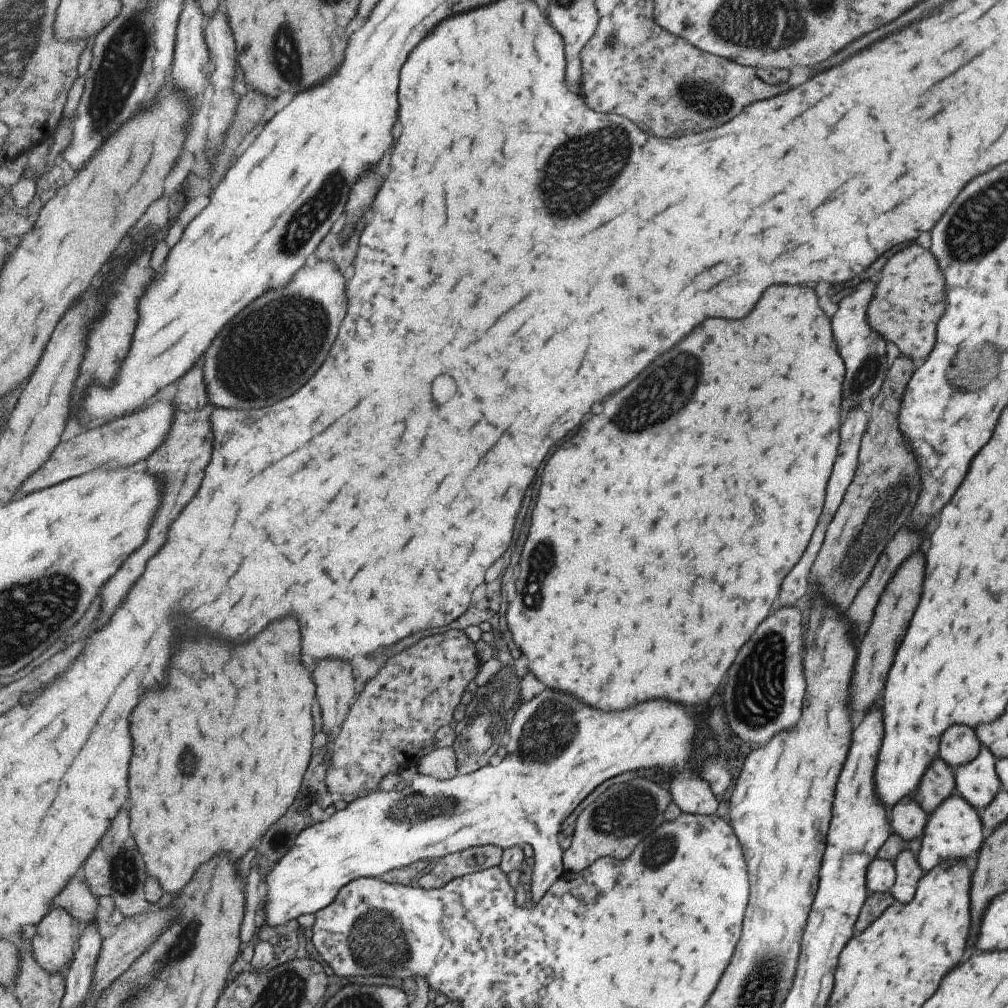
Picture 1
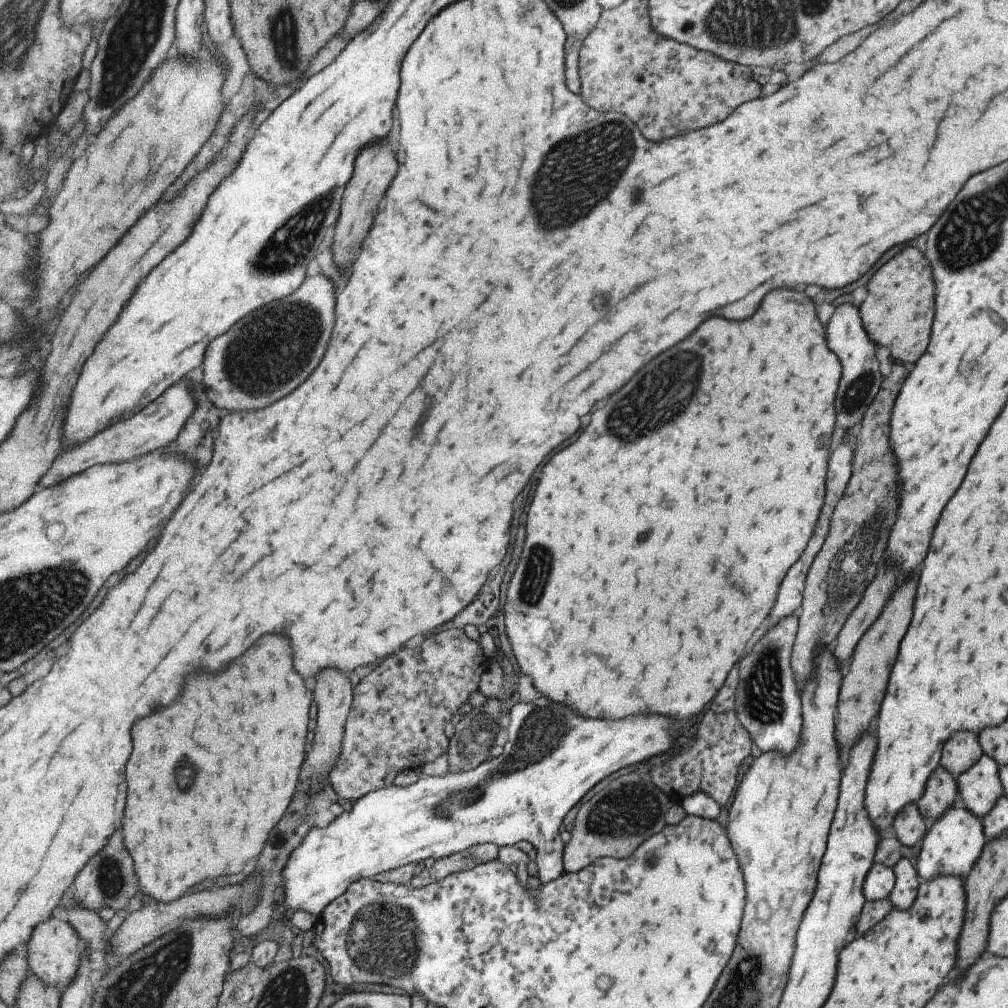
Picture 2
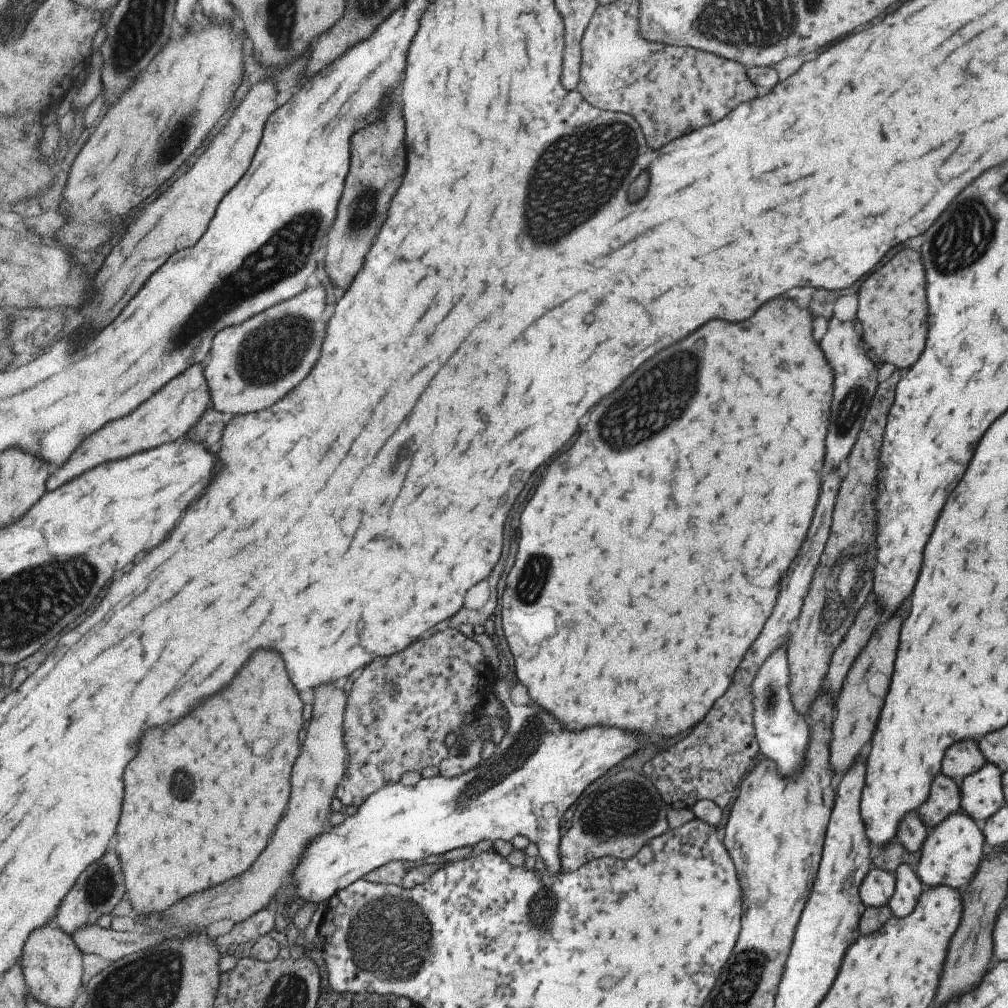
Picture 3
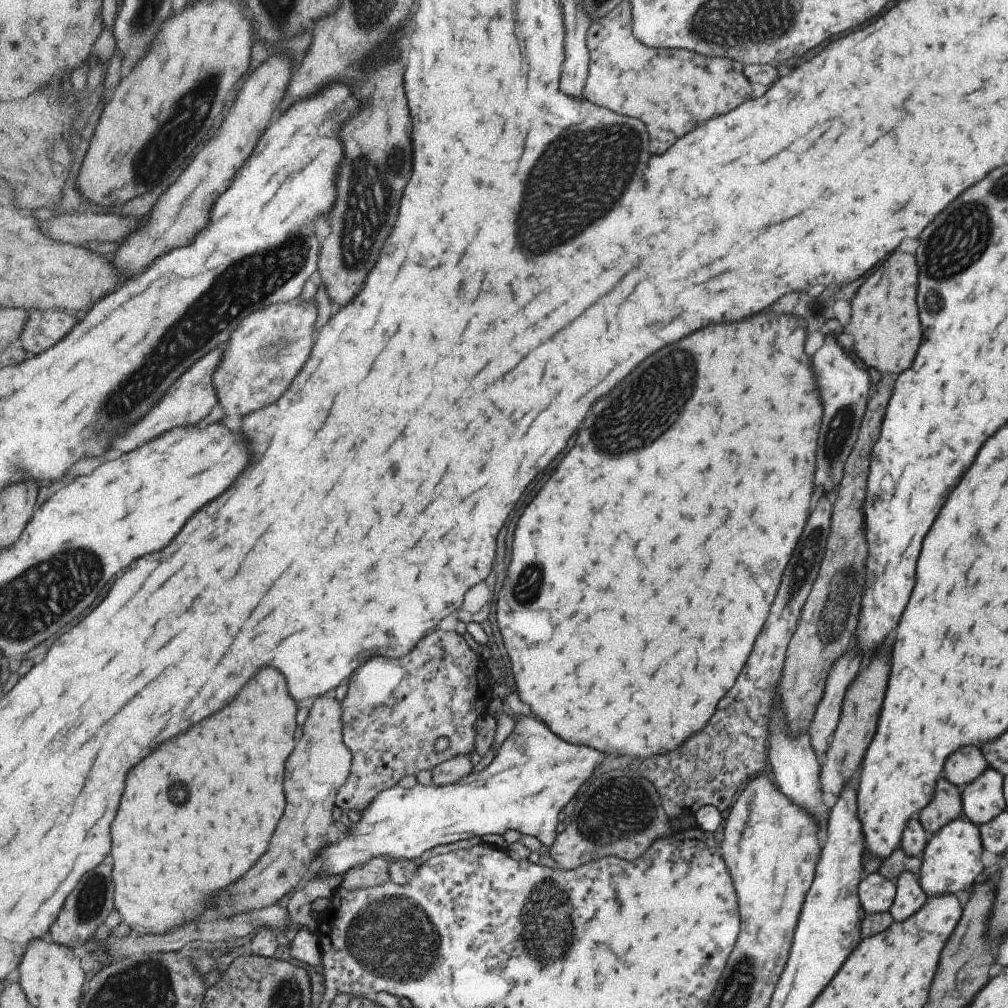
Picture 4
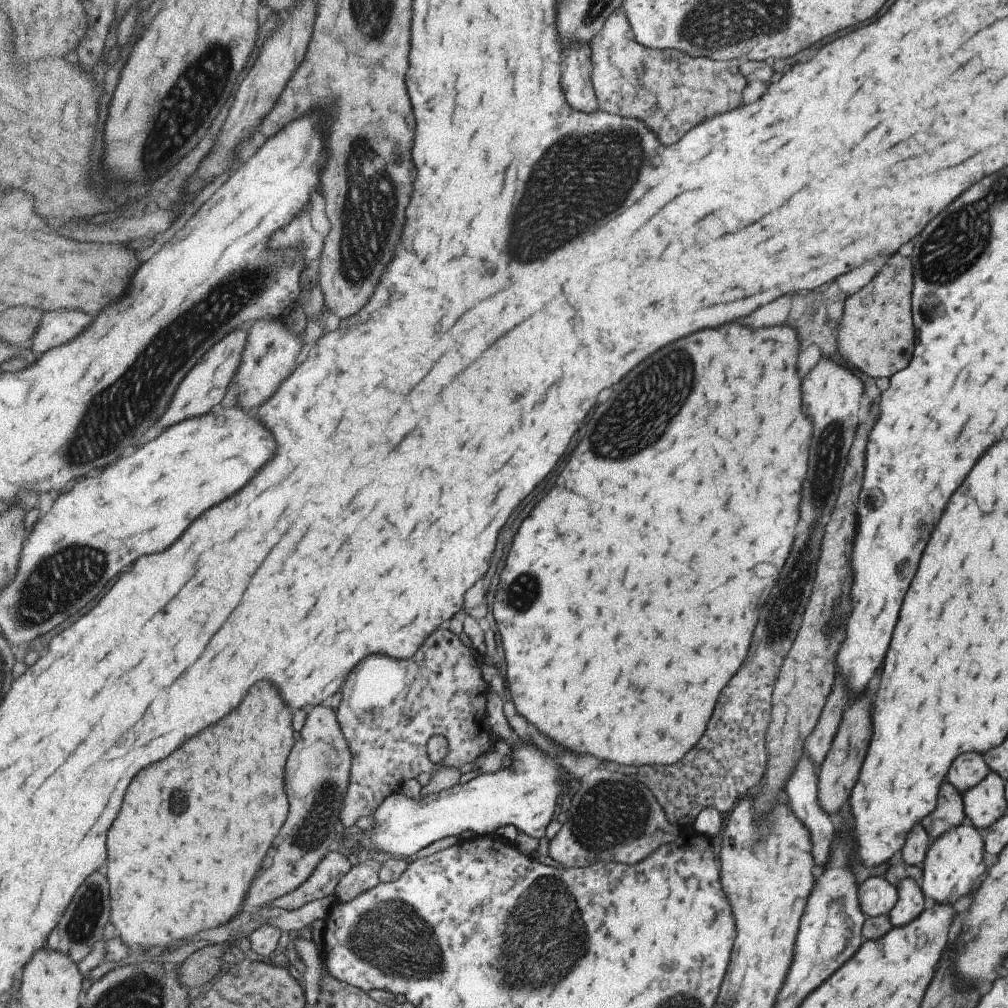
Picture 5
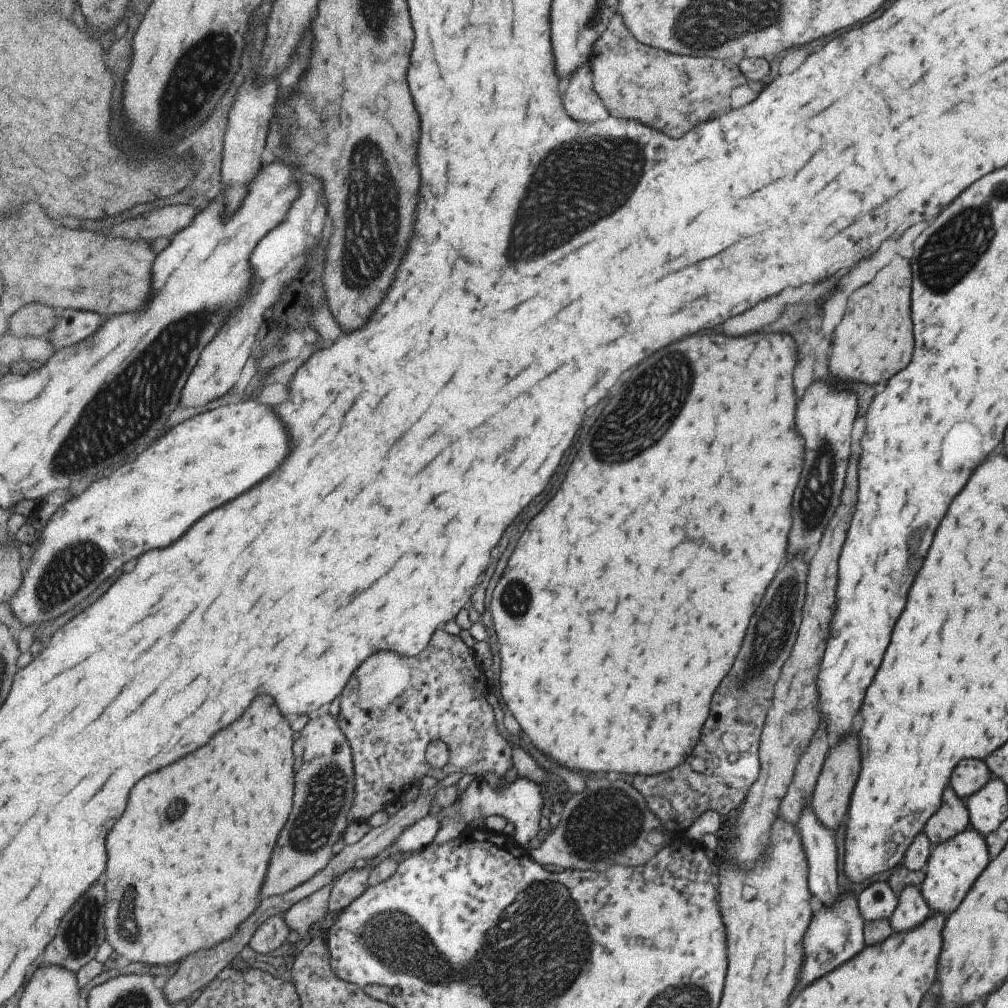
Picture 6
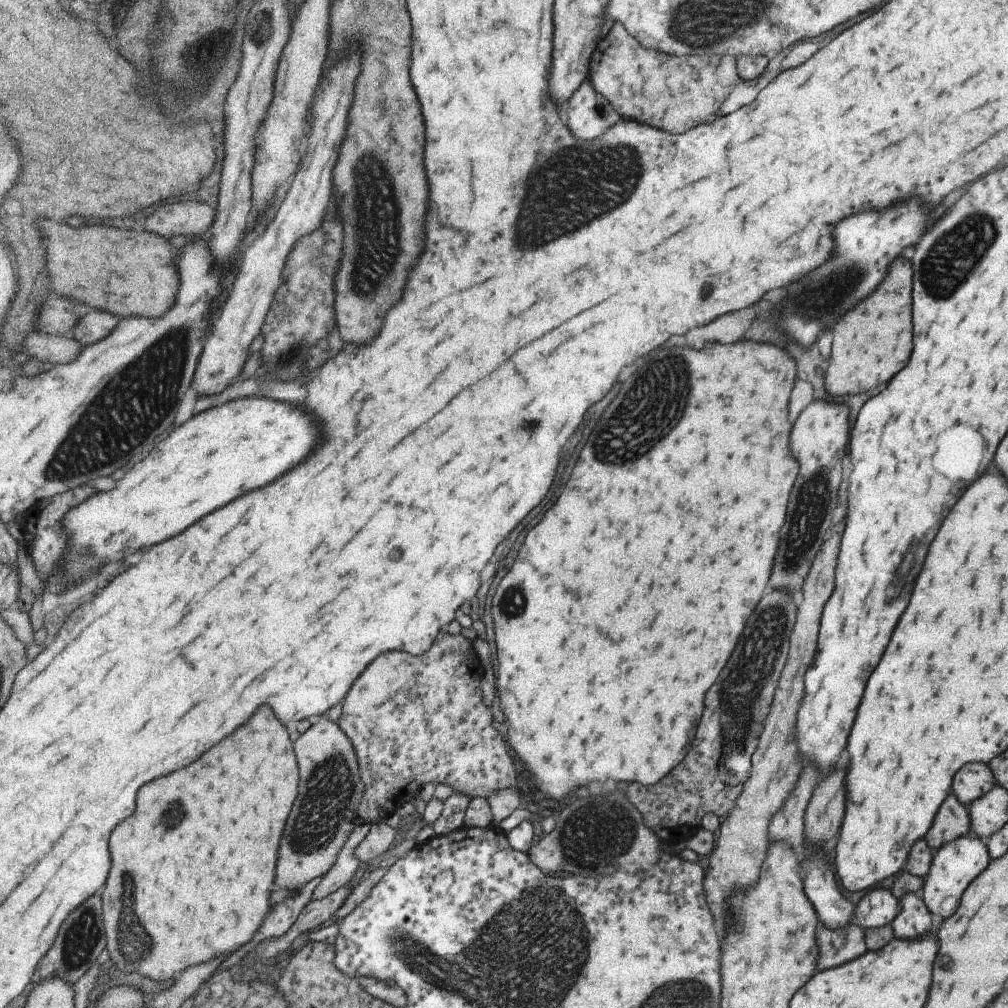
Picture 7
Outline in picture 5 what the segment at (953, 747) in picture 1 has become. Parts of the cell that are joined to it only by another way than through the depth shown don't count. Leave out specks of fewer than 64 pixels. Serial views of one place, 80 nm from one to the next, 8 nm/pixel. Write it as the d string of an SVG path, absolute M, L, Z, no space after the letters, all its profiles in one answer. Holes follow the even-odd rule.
M977 752L955 756L947 770L947 782L951 782L960 794L979 784L989 772L985 761Z

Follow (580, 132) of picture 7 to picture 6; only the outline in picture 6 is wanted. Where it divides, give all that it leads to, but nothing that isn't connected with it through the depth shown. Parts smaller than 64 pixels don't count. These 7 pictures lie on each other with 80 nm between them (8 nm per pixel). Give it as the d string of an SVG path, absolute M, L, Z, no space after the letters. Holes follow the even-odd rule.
M590 62L580 66L569 78L565 88L565 108L573 112L571 118L588 123L607 120L611 116L595 90Z

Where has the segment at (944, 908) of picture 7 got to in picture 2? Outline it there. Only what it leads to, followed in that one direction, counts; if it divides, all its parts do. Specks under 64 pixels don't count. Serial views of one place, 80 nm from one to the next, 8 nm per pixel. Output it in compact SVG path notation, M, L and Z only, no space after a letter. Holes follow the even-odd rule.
M951 805L935 820L928 822L919 843L919 852L913 865L920 880L931 880L937 875L959 875L965 878L985 844L985 836L979 818L965 807L955 808Z

